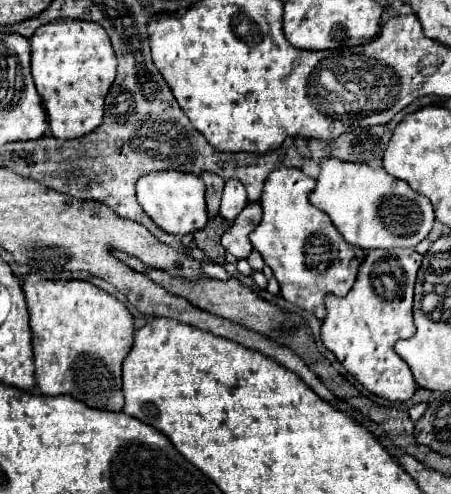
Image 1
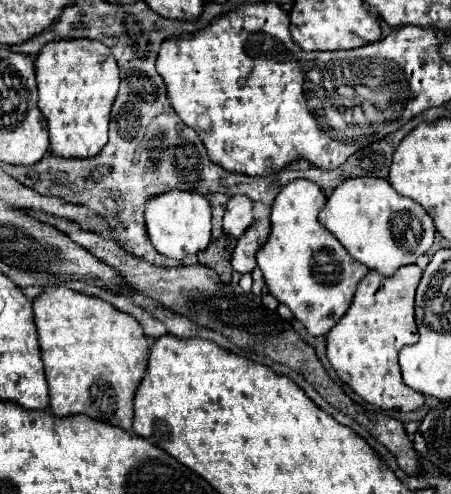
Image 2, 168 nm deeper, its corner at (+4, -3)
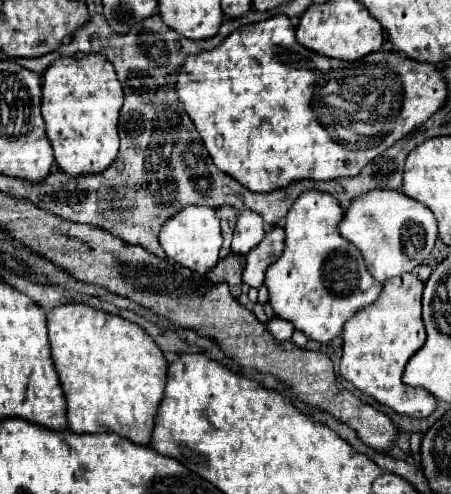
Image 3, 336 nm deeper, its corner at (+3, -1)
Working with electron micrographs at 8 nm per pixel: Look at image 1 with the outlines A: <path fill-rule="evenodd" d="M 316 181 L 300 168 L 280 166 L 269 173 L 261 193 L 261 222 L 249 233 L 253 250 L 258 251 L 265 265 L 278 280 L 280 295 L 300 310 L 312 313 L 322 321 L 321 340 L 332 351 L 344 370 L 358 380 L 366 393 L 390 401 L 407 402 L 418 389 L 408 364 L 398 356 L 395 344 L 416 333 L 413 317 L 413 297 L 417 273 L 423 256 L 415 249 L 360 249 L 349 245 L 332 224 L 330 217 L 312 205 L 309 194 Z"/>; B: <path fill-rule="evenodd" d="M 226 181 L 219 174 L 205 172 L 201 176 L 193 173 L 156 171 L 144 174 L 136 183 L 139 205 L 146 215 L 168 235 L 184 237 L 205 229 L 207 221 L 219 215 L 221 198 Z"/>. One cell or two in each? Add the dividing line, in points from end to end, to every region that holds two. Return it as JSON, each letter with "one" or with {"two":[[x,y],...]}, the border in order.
{"A":{"two":[[367,250],[349,291],[343,296],[329,295],[324,300],[326,311],[323,321]]},"B":{"two":[[201,176],[205,186],[204,197],[209,219]]}}

